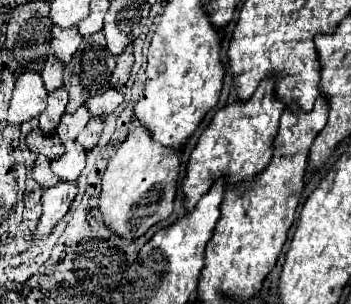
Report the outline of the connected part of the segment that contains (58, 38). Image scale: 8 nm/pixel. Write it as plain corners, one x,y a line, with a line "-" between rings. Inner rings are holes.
56,26
52,36
54,36
54,38
52,38
50,46
52,46
54,54
56,54
64,64
66,64
66,62
70,62
70,60
72,60
72,56
74,56
74,52
78,50
78,46
80,46
80,42
82,42
82,36
80,36
78,28
76,28
76,26
72,26
72,28
62,30
62,28
58,28
58,26

